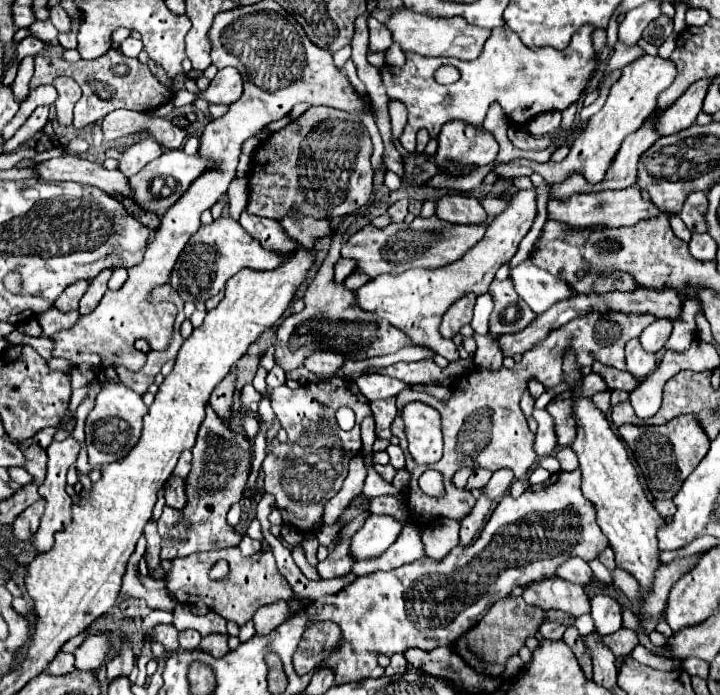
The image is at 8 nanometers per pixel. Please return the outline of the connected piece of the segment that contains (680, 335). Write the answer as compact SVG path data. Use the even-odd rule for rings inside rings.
M685 297L683 303L681 303L681 313L679 313L679 319L673 319L673 333L671 337L667 339L665 343L665 349L667 351L687 351L697 335L697 313L703 311L703 303L699 297L695 299L689 299Z

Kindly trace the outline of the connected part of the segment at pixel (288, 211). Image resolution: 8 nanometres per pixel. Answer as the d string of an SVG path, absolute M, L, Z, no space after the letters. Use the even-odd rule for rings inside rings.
M311 107L299 119L291 121L285 129L271 133L269 139L261 141L251 155L249 179L249 201L245 211L279 221L285 215L311 215L315 219L333 219L339 215L353 215L363 207L373 193L373 167L371 167L371 137L359 115L339 113L327 107Z

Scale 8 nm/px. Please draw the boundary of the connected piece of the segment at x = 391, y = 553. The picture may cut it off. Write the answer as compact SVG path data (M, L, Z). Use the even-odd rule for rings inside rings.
M403 523L403 529L397 537L397 541L387 549L387 553L383 553L383 557L377 557L375 561L357 561L351 569L351 573L355 577L363 577L369 575L373 571L387 571L387 569L395 569L407 563L413 563L417 559L425 557L425 543L421 537L421 531L415 523Z

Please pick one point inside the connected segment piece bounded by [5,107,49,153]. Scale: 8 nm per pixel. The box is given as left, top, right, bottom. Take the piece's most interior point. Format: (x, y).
(34, 125)

